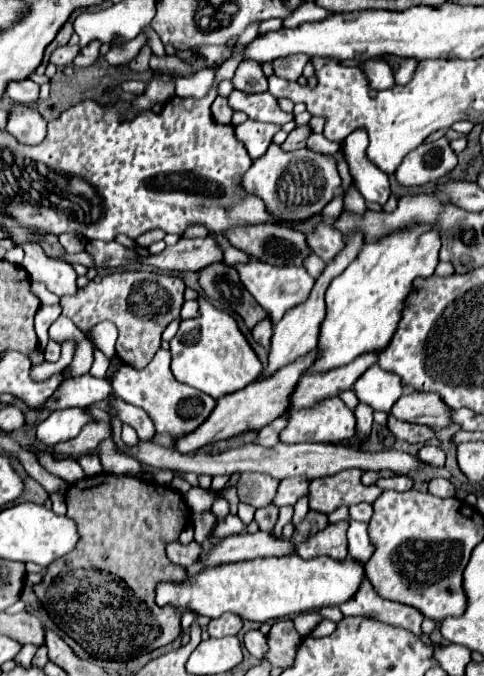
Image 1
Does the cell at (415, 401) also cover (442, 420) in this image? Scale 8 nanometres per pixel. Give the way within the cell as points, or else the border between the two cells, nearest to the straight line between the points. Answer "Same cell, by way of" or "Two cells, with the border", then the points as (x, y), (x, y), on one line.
Same cell, by way of (432, 404)

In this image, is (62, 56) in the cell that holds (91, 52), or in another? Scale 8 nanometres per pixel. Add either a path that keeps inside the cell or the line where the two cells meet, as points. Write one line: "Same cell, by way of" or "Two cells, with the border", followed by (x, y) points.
Two cells, with the border (72, 67), (74, 59), (76, 58), (76, 55), (79, 53), (79, 50), (81, 48)

